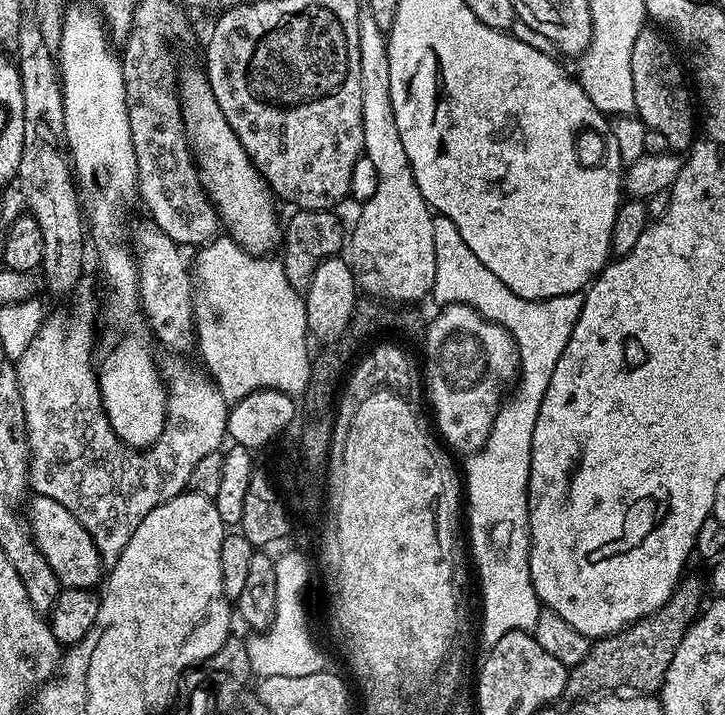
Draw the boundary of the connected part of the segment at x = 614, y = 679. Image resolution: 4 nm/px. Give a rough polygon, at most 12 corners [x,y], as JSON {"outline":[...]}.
{"outline":[[685,575],[654,614],[599,637],[567,695],[659,693],[704,588]]}

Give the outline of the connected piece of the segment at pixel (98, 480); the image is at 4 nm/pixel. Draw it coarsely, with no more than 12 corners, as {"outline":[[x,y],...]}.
{"outline":[[75,293],[15,361],[31,491],[111,566],[138,522],[221,451],[230,402],[167,381],[143,450],[104,412],[96,296]]}

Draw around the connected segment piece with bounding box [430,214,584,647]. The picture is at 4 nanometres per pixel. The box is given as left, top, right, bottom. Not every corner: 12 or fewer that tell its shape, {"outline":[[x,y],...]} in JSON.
{"outline":[[433,215],[437,305],[516,339],[516,393],[462,464],[480,638],[533,631],[534,422],[581,293],[502,286]]}

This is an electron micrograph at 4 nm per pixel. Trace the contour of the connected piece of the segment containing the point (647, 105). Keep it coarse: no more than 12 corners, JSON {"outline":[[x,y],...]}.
{"outline":[[645,26],[631,55],[634,112],[691,149],[694,96],[673,45]]}

